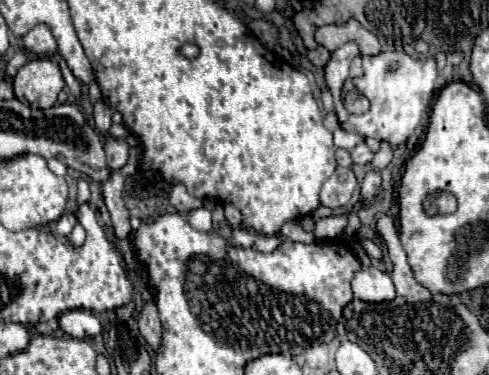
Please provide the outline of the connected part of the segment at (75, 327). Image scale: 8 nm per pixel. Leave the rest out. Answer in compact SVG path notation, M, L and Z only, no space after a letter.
M68 310L58 316L60 328L74 338L90 338L100 332L100 320L86 310Z

